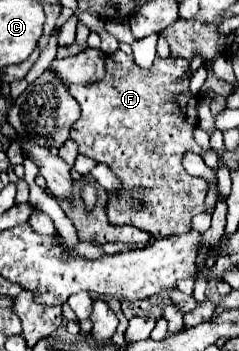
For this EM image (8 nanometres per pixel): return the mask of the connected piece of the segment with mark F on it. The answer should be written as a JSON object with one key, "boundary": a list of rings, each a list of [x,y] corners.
{"boundary":[[[117,51],[113,55],[107,55],[107,77],[103,81],[91,85],[69,85],[69,93],[81,105],[81,117],[71,127],[71,139],[79,145],[79,153],[109,165],[121,181],[119,197],[107,199],[105,205],[105,213],[111,225],[133,225],[137,229],[149,231],[153,239],[165,239],[191,231],[191,219],[205,211],[207,183],[203,179],[187,175],[181,165],[181,157],[187,151],[203,155],[193,139],[193,131],[197,129],[199,121],[197,107],[201,103],[201,97],[191,93],[189,77],[191,67],[183,57],[155,57],[151,69],[141,69],[131,55]]]}

